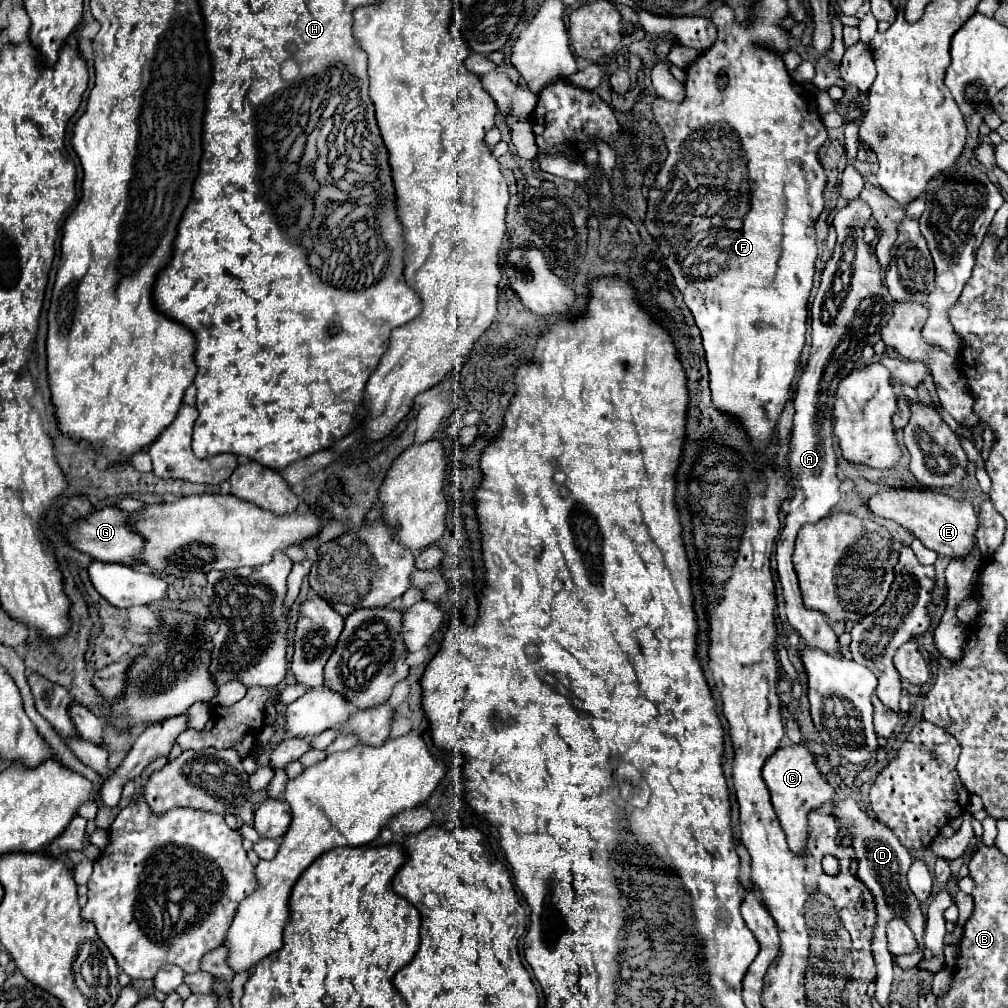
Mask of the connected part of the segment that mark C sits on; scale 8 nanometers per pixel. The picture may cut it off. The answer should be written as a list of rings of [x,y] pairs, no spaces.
[[[805,744],[779,748],[763,766],[763,780],[771,792],[773,808],[781,820],[781,826],[787,836],[787,844],[793,854],[803,856],[807,850],[807,814],[811,810],[817,810],[821,804],[835,798],[835,788],[819,774],[815,766],[813,754],[805,748]]]

